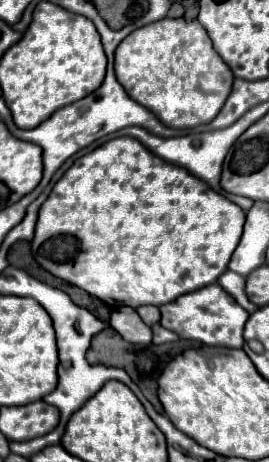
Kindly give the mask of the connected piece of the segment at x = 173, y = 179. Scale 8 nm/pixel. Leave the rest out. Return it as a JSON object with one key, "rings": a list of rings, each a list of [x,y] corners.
{"rings":[[[120,136],[78,158],[56,182],[40,208],[32,254],[44,270],[86,290],[108,306],[162,306],[182,294],[214,284],[228,270],[244,220],[244,210],[206,182],[176,164],[164,162],[140,140]]]}

